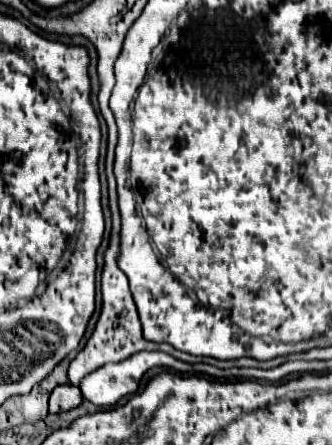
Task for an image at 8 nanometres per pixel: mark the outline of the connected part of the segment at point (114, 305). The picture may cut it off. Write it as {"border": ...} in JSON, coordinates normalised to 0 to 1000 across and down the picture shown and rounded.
{"border":[[[337,539],[331,557],[319,562],[319,575],[313,575],[313,607],[307,607],[307,706],[301,706],[301,719],[289,728],[289,742],[283,751],[271,755],[271,764],[259,769],[253,787],[235,791],[235,800],[217,809],[211,818],[211,831],[205,831],[205,849],[211,849],[211,863],[235,867],[241,854],[283,836],[289,827],[325,818],[325,813],[367,813],[380,809],[386,800],[422,791],[422,787],[488,787],[524,804],[542,804],[548,791],[512,782],[512,773],[464,773],[464,769],[446,769],[434,755],[428,755],[428,733],[422,733],[422,719],[416,719],[416,697],[410,697],[410,683],[404,683],[404,670],[398,670],[398,656],[386,647],[386,629],[380,629],[380,616],[355,602],[349,593],[349,580],[355,580],[355,566],[361,566],[361,548],[355,539]]]}

